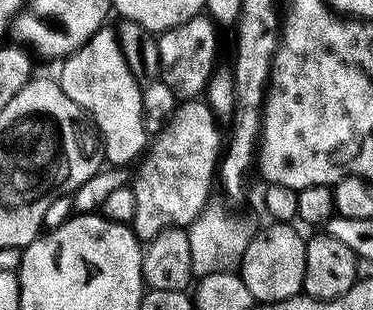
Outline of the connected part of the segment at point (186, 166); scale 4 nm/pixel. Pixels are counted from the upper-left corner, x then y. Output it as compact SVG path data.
M204 98L187 99L176 105L178 107L174 109L169 124L154 139L152 136L143 158L136 164L137 176L131 180L135 193L135 217L131 226L137 238L142 241L153 239L168 227L188 228L189 224L195 221L195 217L199 217L206 203L210 202L209 190L213 183L215 187L215 172L219 167L219 154L223 147L223 135L221 137L221 131L217 128L219 120Z

